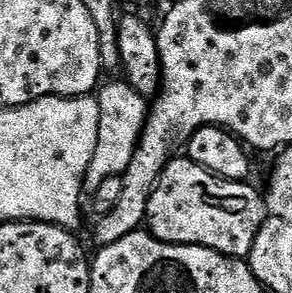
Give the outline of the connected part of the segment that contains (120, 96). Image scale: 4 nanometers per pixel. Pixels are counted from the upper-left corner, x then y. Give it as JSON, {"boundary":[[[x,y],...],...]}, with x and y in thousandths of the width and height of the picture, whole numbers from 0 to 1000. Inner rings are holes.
{"boundary":[[[401,270],[387,283],[363,283],[336,307],[336,447],[332,498],[318,515],[318,546],[295,570],[291,604],[281,611],[281,652],[295,676],[322,676],[349,621],[370,604],[408,601],[438,573],[466,498],[476,491],[479,454],[503,420],[510,352],[490,328],[425,273]]]}

